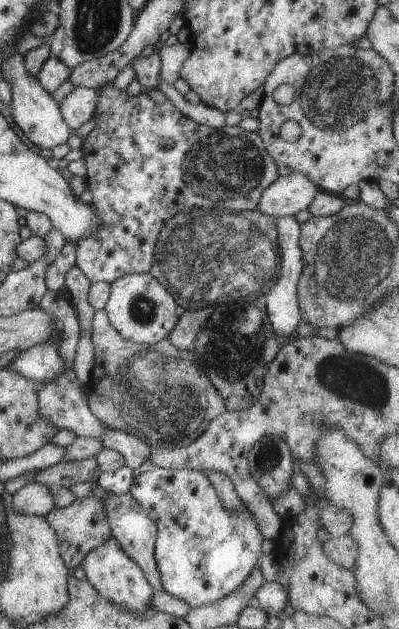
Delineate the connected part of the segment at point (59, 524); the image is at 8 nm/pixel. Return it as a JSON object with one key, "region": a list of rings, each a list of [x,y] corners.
{"region":[[[94,496],[76,498],[76,502],[70,504],[68,508],[54,507],[54,510],[45,518],[46,522],[56,532],[60,557],[64,560],[68,569],[75,569],[80,566],[90,550],[94,550],[98,544],[104,544],[106,540],[113,538],[108,520],[106,520],[104,504]]]}

